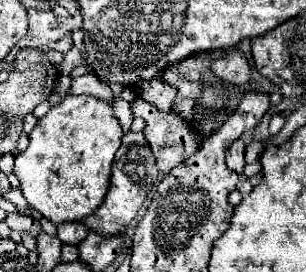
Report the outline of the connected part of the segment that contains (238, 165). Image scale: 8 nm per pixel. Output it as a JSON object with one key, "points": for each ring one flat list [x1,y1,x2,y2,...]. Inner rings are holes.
{"points":[[238,139,228,149,228,167,240,175,244,171,244,165,246,165,246,161,244,161,244,143]]}

